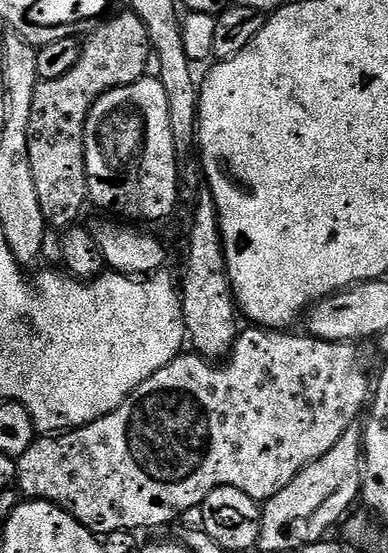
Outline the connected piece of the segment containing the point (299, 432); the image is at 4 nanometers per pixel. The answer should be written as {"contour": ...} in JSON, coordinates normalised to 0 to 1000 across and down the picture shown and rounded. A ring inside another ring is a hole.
{"contour":[[[639,590],[631,600],[626,595],[611,606],[608,620],[575,655],[549,656],[503,640],[451,644],[436,658],[418,662],[418,669],[407,669],[407,676],[376,684],[376,691],[366,691],[366,698],[356,698],[356,705],[345,705],[335,720],[325,720],[325,727],[304,734],[304,741],[232,763],[216,774],[188,774],[186,779],[152,787],[113,785],[95,792],[77,814],[67,814],[67,821],[57,821],[41,832],[41,873],[49,888],[70,902],[116,904],[149,913],[204,948],[250,966],[358,964],[361,955],[412,955],[420,948],[443,948],[472,926],[485,926],[492,919],[495,924],[513,920],[557,882],[611,882],[624,886],[624,893],[662,908],[706,901],[716,886],[737,886],[737,879],[758,872],[758,864],[781,846],[799,843],[799,835],[830,828],[830,821],[840,821],[840,814],[851,814],[851,807],[861,807],[861,799],[871,799],[871,792],[881,792],[881,785],[892,785],[892,778],[930,758],[954,723],[948,673],[938,667],[938,651],[928,646],[928,637],[918,631],[925,627],[915,620],[817,615],[814,609],[791,604],[750,608],[747,602],[742,597]]]}

